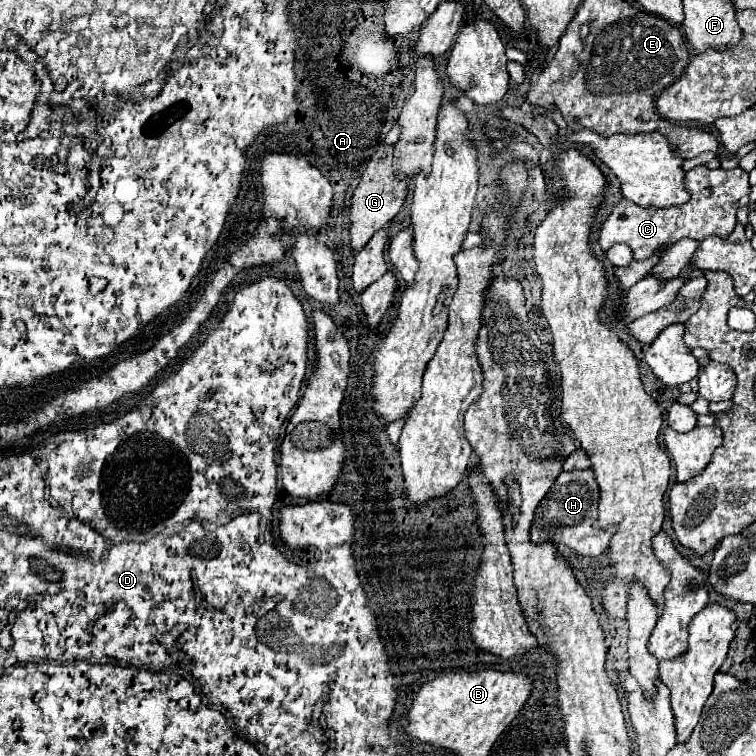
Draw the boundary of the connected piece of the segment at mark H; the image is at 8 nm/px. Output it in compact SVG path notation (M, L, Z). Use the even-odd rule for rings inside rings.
M590 469L560 473L552 485L552 491L548 491L548 495L540 501L540 507L536 509L530 539L536 545L544 541L550 541L552 545L564 543L576 555L598 557L608 549L614 529L612 527L608 531L596 529L592 525L596 519L596 511L598 511L598 483L594 479L594 473Z

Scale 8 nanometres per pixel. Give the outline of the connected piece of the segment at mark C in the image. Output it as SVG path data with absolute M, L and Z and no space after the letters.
M700 165L684 175L684 185L690 193L690 201L680 207L642 209L632 201L620 201L608 215L608 219L602 223L598 239L602 251L608 251L614 243L626 243L632 249L634 259L644 261L684 237L690 237L694 241L704 241L710 235L726 239L736 227L738 201L744 195L750 195L748 173L740 167L724 171L722 167L708 169L706 165Z

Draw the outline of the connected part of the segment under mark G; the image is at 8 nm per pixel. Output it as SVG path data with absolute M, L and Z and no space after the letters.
M386 145L378 147L378 151L372 155L372 159L368 161L368 165L362 173L358 187L352 193L352 199L350 199L350 247L356 253L372 239L372 235L378 229L386 227L396 217L400 207L404 205L406 183L398 181L394 175L392 151L394 151L394 147L386 147Z

